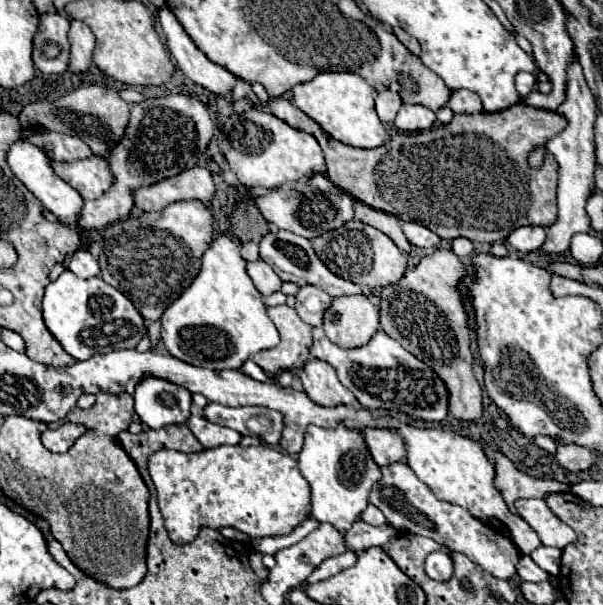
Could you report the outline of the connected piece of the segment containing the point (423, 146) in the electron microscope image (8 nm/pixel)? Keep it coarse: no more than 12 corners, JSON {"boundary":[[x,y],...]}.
{"boundary":[[287,99],[327,177],[441,239],[557,219],[567,127],[523,101],[347,147]]}

